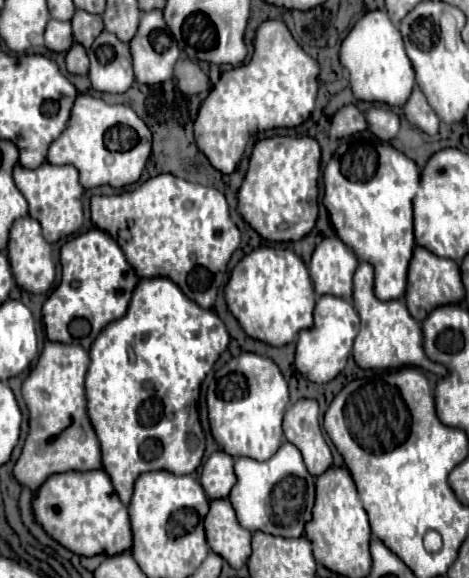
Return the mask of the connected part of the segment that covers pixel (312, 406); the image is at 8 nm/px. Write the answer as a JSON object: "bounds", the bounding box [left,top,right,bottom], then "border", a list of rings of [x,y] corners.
{"bounds":[283,398,333,476],"border":[[[303,398],[293,404],[283,418],[283,432],[285,438],[301,450],[305,466],[313,476],[319,476],[331,468],[333,456],[319,426],[317,400]]]}

